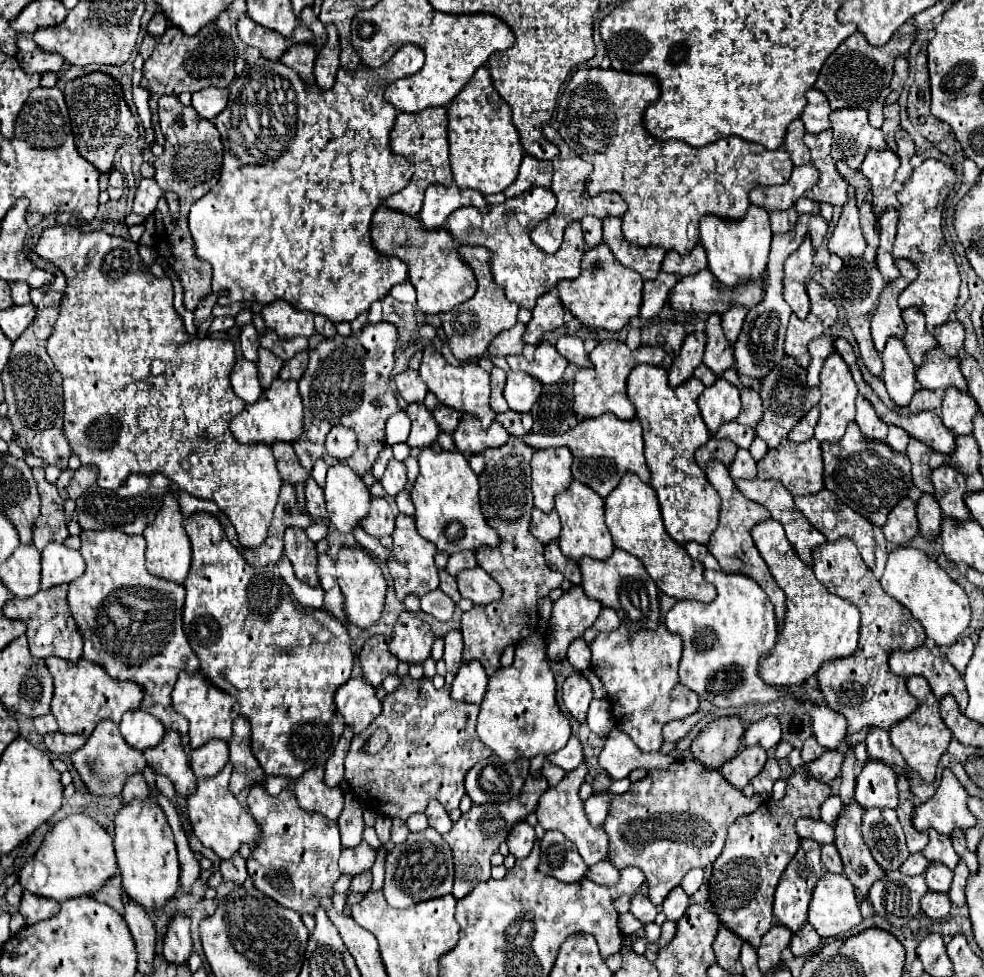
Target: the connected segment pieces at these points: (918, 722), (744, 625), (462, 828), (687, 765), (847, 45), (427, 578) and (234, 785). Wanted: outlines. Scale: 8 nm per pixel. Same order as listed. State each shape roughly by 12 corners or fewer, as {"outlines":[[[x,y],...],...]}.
{"outlines":[[[907,680],[919,706],[891,728],[891,746],[935,782],[951,730],[925,680]],[[705,570],[711,604],[679,600],[681,682],[719,708],[779,698],[759,676],[775,648],[767,594]],[[527,776],[517,802],[481,804],[443,834],[453,896],[489,880],[489,858],[537,808],[547,778]],[[691,758],[613,798],[609,862],[649,900],[715,862],[741,790]],[[855,32],[825,60],[815,88],[831,110],[867,108],[915,40],[885,46]],[[397,516],[389,572],[397,600],[439,588],[435,544]],[[233,720],[229,790],[261,786],[265,772],[251,752],[251,726]]]}

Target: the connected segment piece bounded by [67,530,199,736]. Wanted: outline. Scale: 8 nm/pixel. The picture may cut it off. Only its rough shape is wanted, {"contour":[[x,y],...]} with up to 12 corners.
{"contour":[[81,530],[67,604],[85,660],[171,706],[199,660],[185,588],[145,568],[145,538]]}

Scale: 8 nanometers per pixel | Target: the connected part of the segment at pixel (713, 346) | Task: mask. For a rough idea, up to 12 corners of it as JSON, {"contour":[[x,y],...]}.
{"contour":[[721,316],[705,322],[703,364],[719,378],[733,368],[731,344],[723,336]]}

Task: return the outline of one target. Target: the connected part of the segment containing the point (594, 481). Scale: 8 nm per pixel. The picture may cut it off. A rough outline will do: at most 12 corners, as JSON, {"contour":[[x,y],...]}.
{"contour":[[603,414],[563,436],[573,478],[605,498],[625,472],[651,480],[637,418]]}

